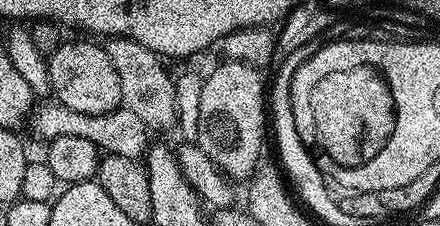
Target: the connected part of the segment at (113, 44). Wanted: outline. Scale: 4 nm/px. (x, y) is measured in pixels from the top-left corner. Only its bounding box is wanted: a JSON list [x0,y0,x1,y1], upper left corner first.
[103,35,176,132]

